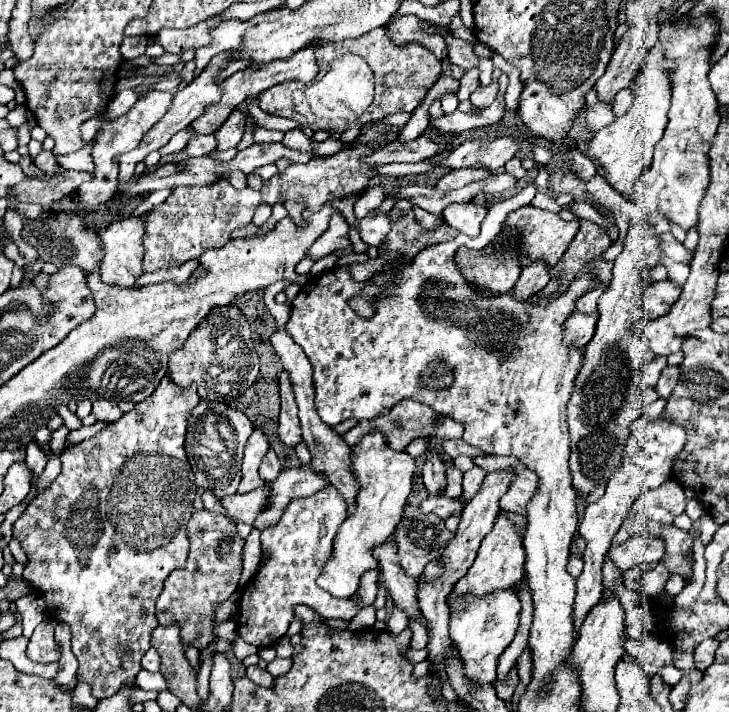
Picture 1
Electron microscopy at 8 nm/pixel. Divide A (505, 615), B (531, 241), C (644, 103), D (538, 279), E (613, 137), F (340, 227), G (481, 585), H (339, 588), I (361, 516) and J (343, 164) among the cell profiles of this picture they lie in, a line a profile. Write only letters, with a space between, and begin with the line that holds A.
A
B
C E
D
F
G
H I
J

